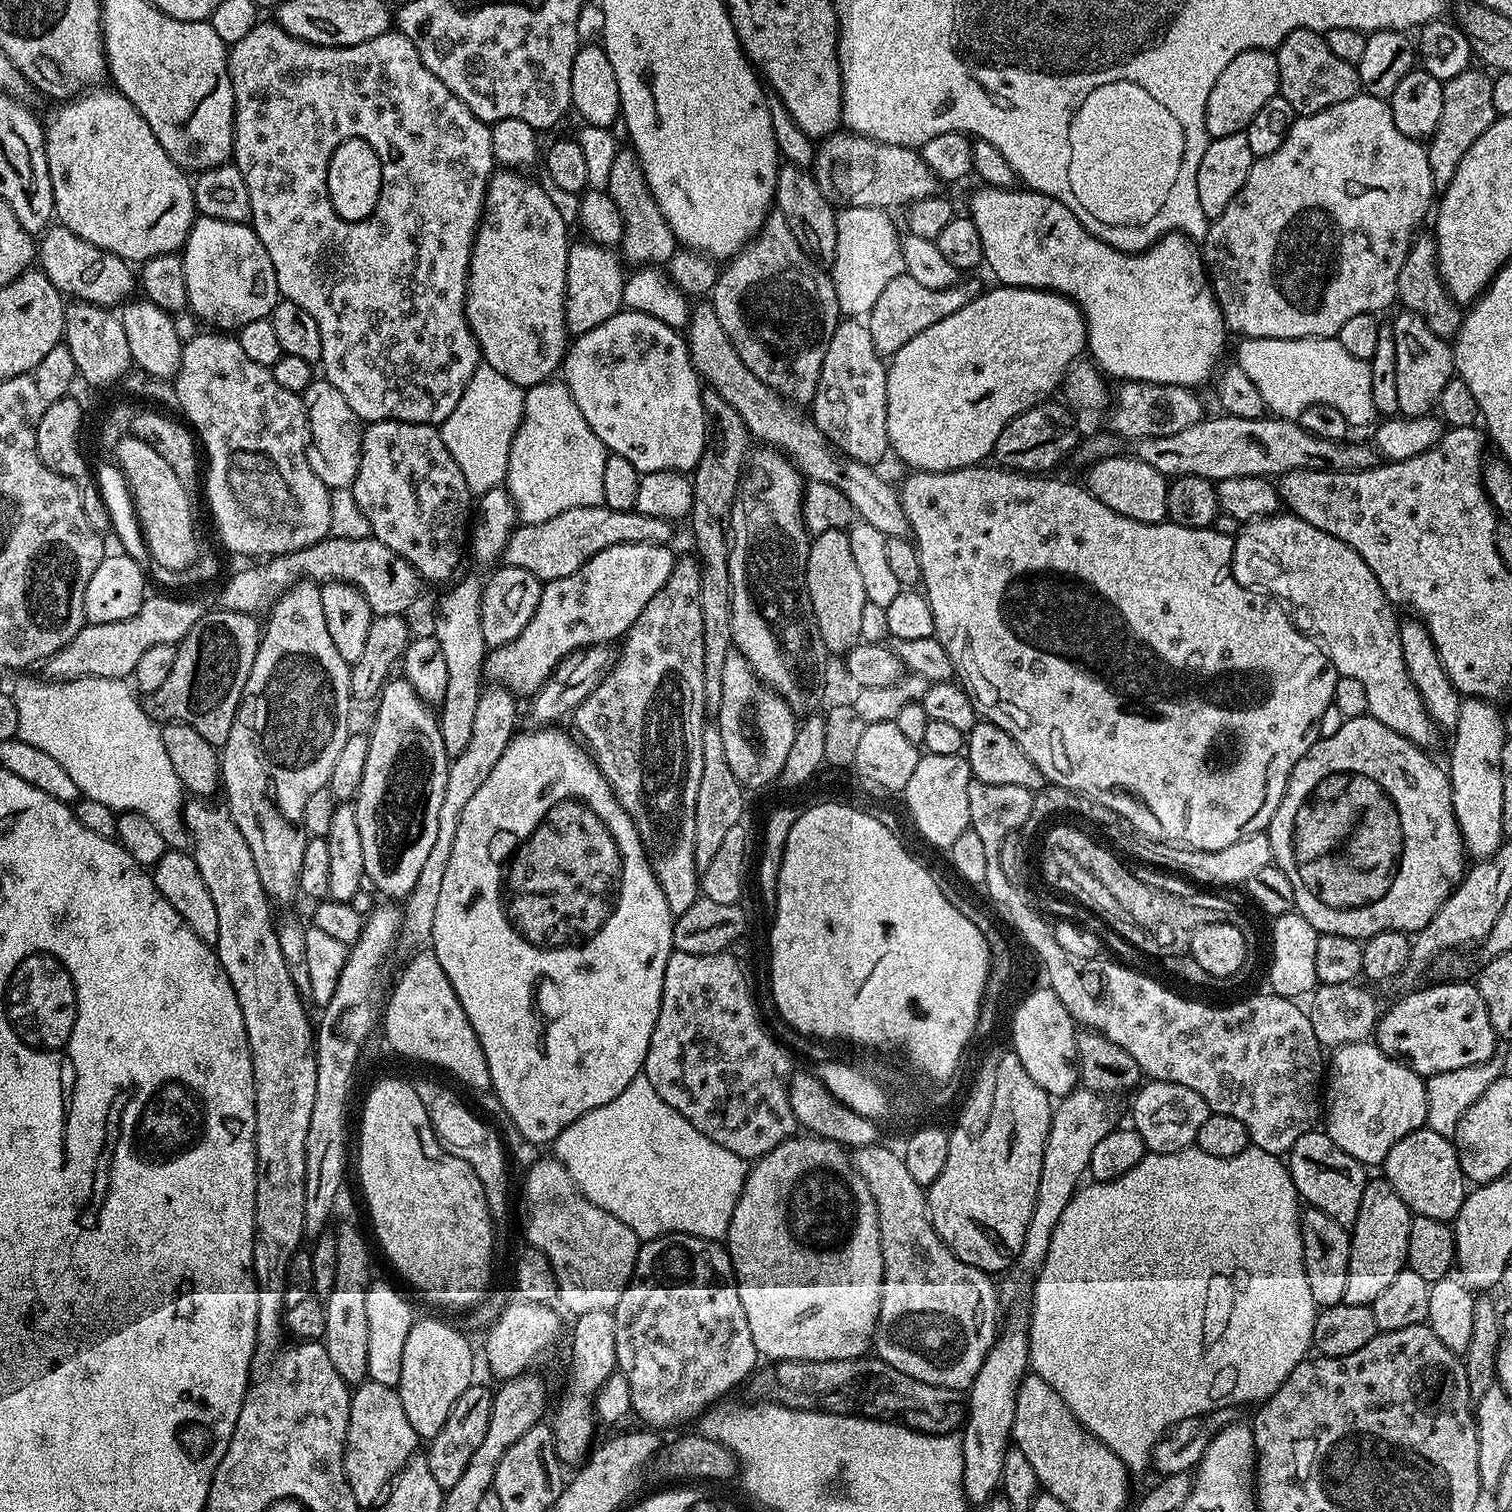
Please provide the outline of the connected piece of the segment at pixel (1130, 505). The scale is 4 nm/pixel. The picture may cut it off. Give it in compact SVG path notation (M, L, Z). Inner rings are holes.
M1121 454L1096 461L1087 471L1087 490L1102 506L1110 506L1110 510L1143 524L1163 524L1168 520L1169 481L1154 466L1137 460L1135 455Z

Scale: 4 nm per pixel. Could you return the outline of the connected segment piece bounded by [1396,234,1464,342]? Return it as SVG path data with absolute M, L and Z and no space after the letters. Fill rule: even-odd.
M1417 234L1412 238L1412 244L1406 254L1406 262L1402 262L1402 270L1398 270L1396 283L1396 299L1407 311L1418 314L1438 338L1452 342L1460 333L1464 321L1461 305L1452 299L1440 277L1440 269L1436 266L1436 237L1435 235Z

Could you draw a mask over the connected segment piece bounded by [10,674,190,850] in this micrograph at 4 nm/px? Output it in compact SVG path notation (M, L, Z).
M32 674L21 675L24 677L10 688L14 706L18 706L19 739L30 742L30 746L38 746L38 750L43 750L50 754L50 758L57 760L62 770L70 774L74 786L78 786L81 797L102 802L102 806L110 806L117 814L142 814L142 818L150 818L150 822L154 822L154 827L158 834L162 834L169 849L187 849L190 837L182 815L182 801L186 792L178 774L174 774L174 765L170 763L170 754L166 754L166 746L162 746L161 725L153 719L149 709L141 701L141 705L136 701L137 693L133 685L127 679L97 676L49 682L44 678L35 680L28 675Z

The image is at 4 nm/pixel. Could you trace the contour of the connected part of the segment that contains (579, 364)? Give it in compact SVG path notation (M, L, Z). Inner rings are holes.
M627 310L614 313L610 318L606 318L606 322L602 322L602 326L594 326L594 330L575 337L569 343L568 351L564 354L562 381L569 388L578 408L582 410L582 415L589 423L590 429L594 430L611 455L621 456L627 458L629 462L634 462L634 466L642 474L646 472L683 472L688 474L698 466L704 448L708 444L708 423L702 410L702 377L692 364L687 339L666 322L662 322L648 313Z

